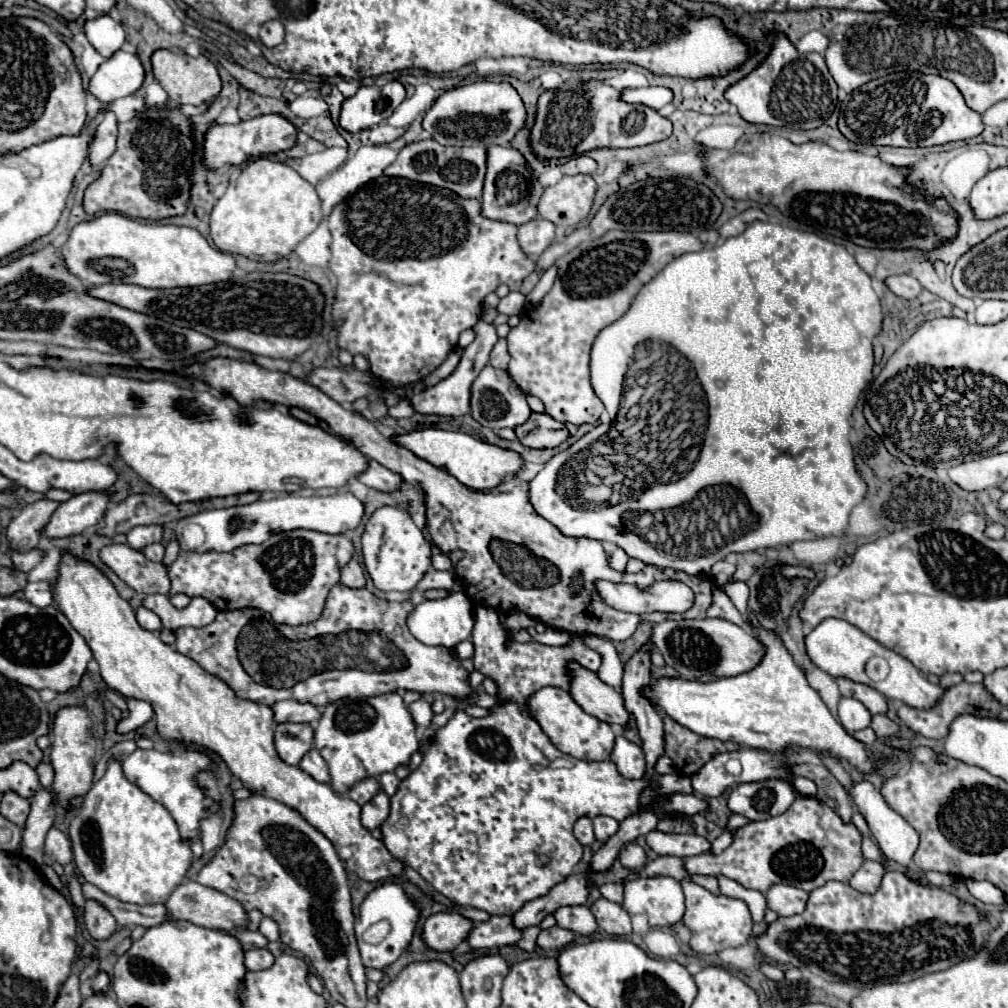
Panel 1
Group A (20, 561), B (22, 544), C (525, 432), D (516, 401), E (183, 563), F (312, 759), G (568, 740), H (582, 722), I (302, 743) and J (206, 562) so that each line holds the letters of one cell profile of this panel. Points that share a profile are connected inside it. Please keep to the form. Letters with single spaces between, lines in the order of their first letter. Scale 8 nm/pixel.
A
B
C
D
E J
F
G H
I

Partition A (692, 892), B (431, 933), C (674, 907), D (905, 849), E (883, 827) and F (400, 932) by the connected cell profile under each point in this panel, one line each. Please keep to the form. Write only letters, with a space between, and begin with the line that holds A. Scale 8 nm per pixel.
A
B
C
D E
F

